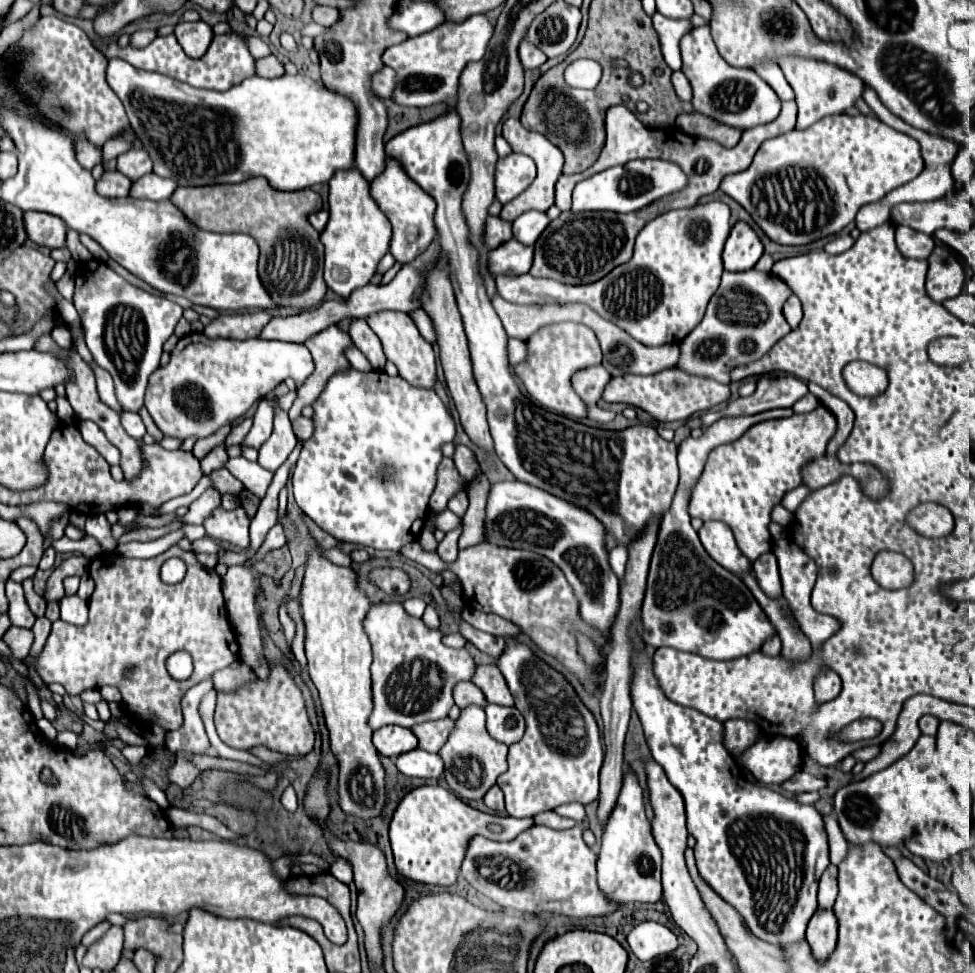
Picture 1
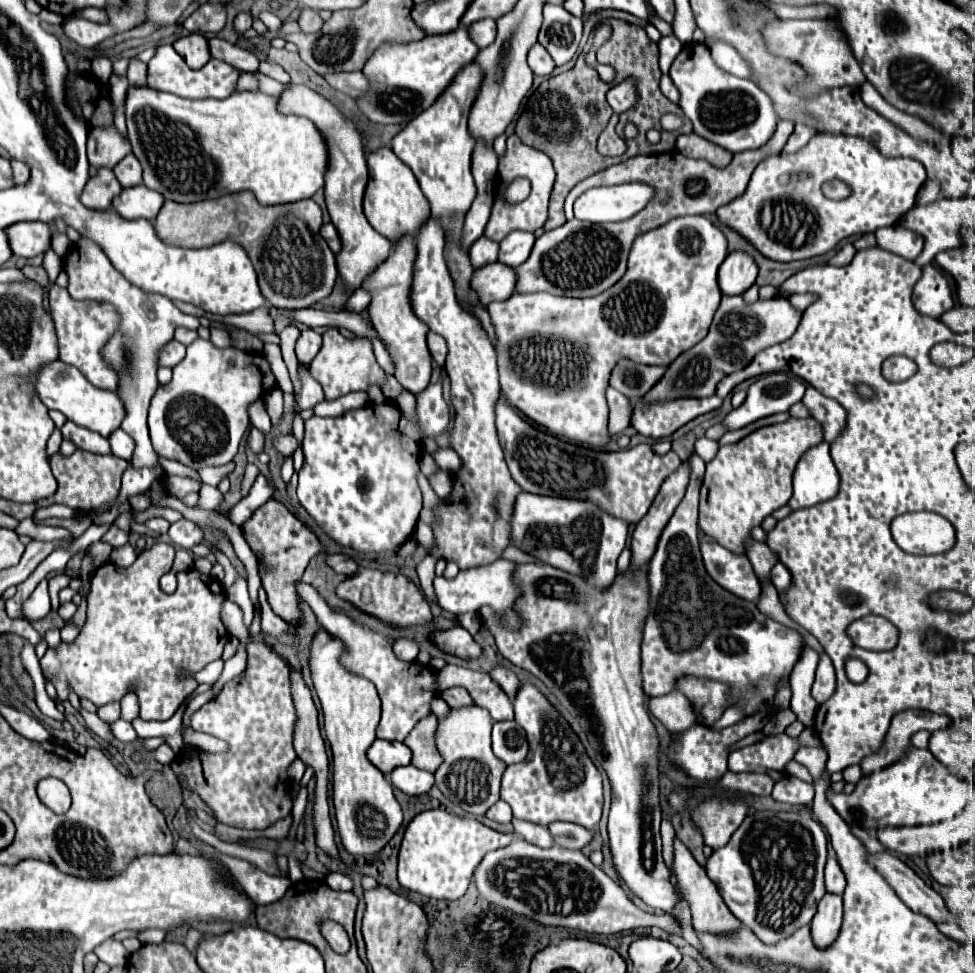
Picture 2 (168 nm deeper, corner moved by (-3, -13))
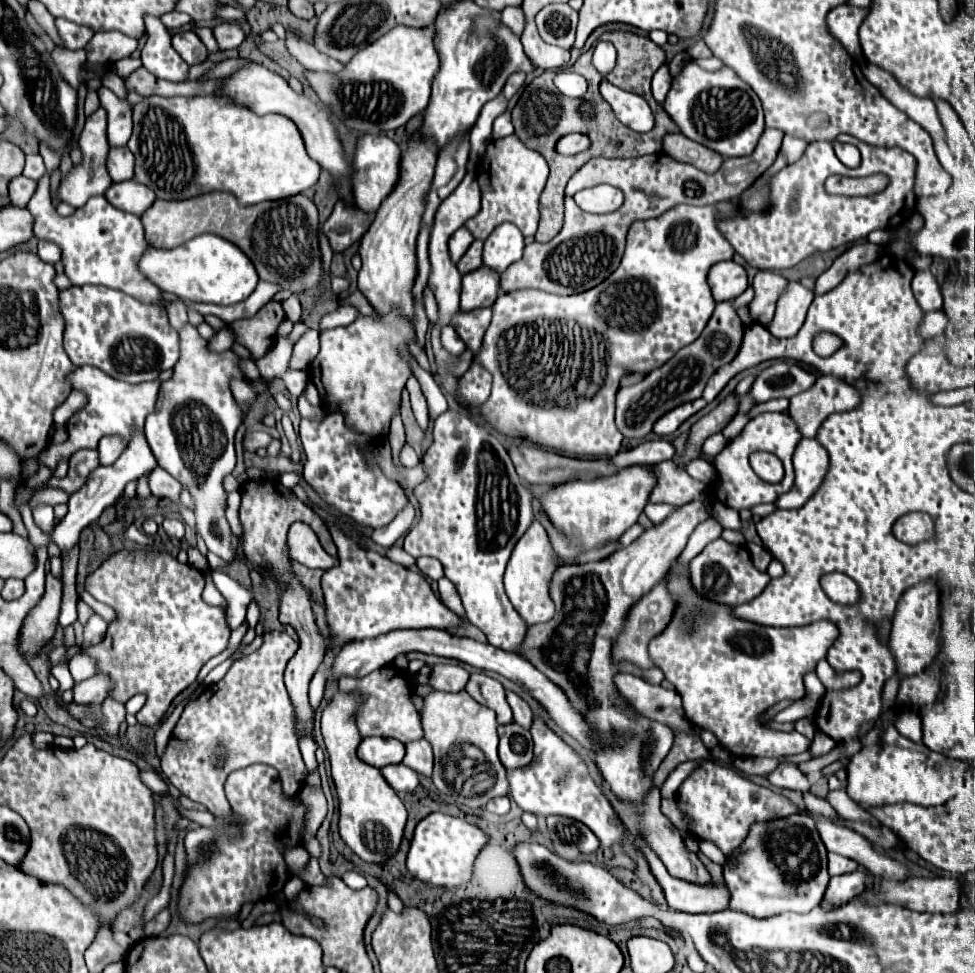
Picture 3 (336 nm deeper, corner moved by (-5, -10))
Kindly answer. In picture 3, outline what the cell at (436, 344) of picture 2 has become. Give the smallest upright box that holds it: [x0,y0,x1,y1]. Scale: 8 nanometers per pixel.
[441,327,465,355]

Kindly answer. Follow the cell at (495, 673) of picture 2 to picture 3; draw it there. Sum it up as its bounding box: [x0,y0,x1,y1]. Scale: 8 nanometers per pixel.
[507,693,533,729]

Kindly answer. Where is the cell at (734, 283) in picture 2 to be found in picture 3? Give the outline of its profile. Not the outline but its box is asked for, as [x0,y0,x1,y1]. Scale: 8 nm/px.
[707,261,747,301]

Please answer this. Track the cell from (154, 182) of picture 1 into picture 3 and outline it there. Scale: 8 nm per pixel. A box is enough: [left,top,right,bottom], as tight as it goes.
[105,179,155,215]

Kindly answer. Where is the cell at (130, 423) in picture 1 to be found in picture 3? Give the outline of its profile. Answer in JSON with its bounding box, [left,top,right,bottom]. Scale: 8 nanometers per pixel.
[97,437,125,465]

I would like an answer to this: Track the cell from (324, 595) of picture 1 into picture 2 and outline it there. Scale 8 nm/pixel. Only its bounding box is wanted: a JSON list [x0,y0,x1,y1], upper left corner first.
[309,628,403,856]

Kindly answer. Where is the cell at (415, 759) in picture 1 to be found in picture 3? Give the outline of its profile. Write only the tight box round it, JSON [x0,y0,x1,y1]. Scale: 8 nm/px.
[381,763,419,793]

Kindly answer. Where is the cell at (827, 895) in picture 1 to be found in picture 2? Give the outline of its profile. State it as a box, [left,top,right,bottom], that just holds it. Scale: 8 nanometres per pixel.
[825,858,847,896]

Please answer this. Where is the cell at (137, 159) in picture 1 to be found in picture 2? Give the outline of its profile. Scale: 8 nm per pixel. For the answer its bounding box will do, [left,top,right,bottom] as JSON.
[115,154,143,188]

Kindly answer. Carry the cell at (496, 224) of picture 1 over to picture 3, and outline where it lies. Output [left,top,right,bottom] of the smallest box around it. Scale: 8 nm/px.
[457,241,481,275]

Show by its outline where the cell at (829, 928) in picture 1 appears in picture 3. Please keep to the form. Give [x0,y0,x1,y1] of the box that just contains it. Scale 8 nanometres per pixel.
[823,869,867,909]

